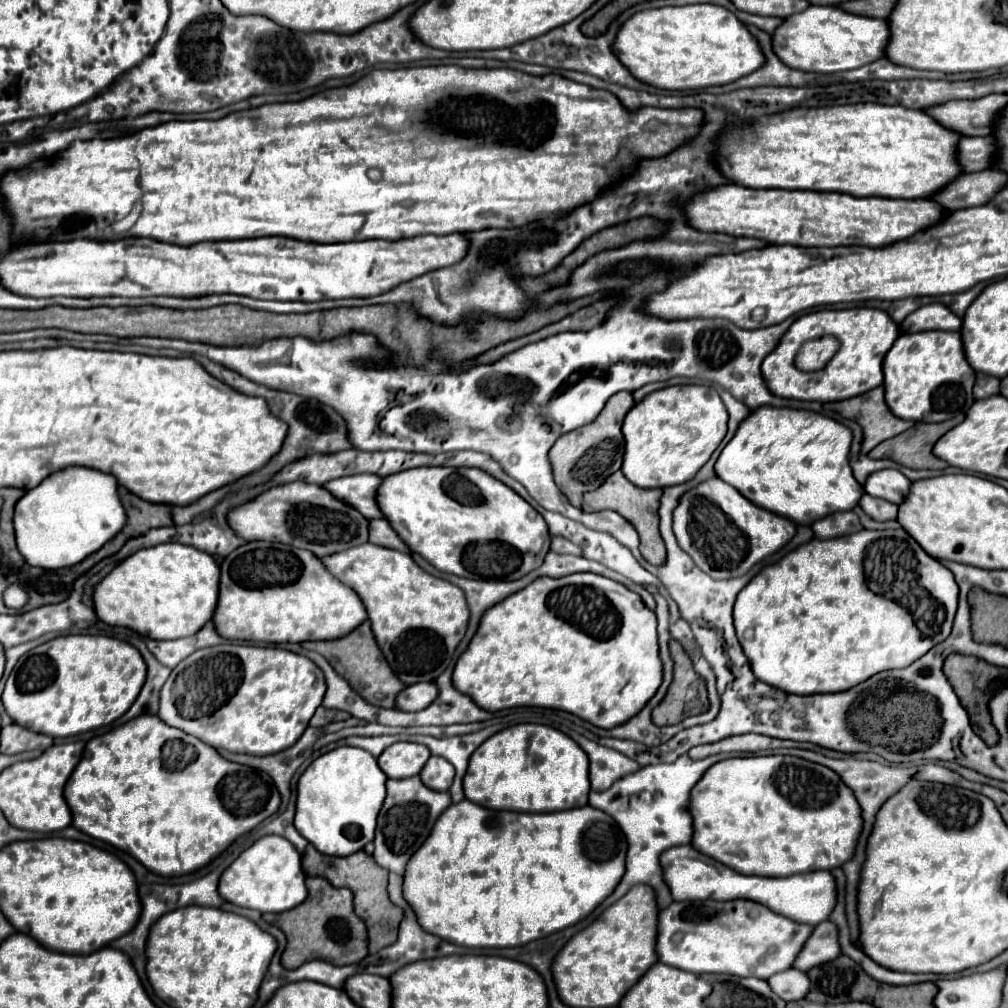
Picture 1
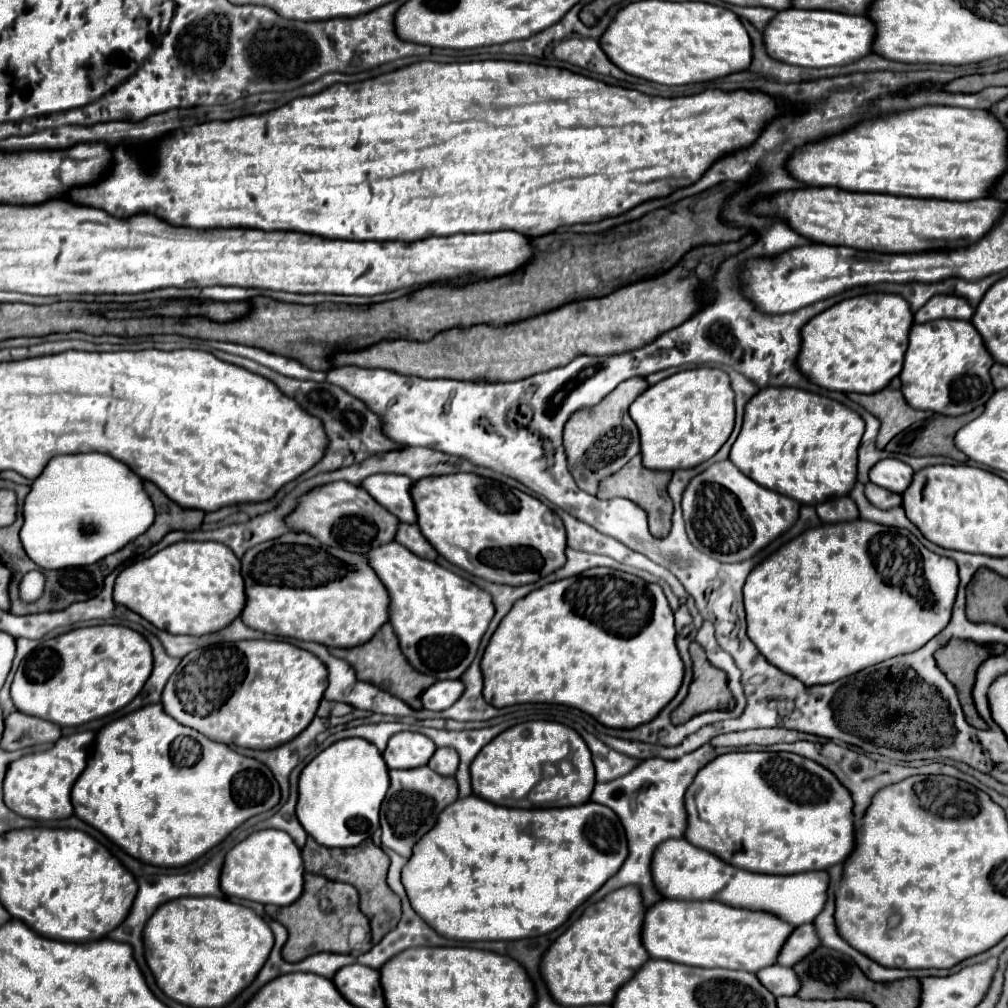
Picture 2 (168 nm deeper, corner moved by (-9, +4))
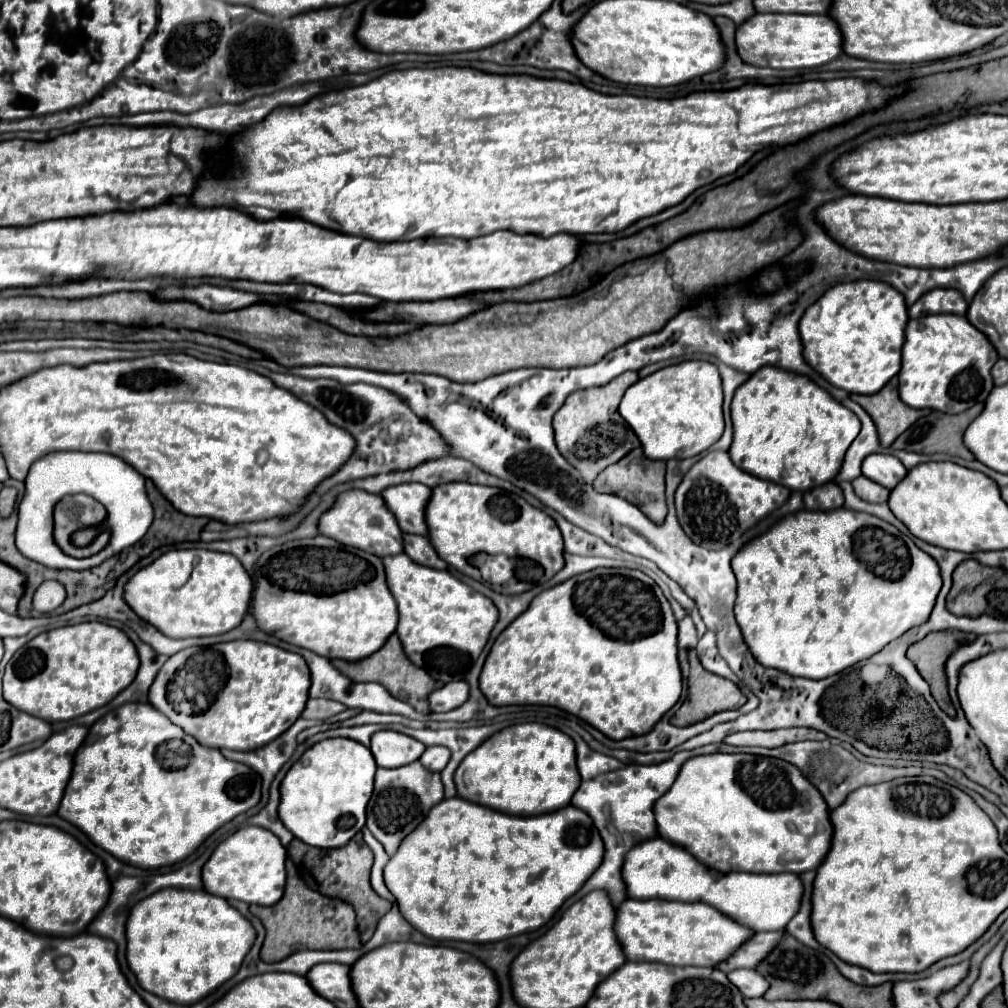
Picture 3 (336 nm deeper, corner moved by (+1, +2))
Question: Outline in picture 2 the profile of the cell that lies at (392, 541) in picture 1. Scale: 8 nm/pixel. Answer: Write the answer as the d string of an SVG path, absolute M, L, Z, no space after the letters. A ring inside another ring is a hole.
M401 523L395 541L401 543L401 545L405 545L409 551L413 551L415 555L419 555L419 557L423 557L423 559L431 559L431 561L437 559L437 551L435 551L433 545L421 535L421 531L419 531L417 525Z

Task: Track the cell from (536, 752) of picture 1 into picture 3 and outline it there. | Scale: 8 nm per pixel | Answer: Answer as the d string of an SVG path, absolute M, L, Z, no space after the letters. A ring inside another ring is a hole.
M521 723L507 727L491 735L485 743L481 743L481 747L471 751L461 761L461 767L455 771L455 785L459 797L469 799L471 803L481 803L483 807L505 811L509 815L541 815L557 811L571 803L573 793L581 785L581 777L577 775L573 739L559 729L543 723Z

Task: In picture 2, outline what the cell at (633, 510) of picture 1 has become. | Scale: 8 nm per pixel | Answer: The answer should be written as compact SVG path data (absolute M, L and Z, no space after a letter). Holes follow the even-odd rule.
M635 455L623 469L613 473L611 477L605 477L599 483L597 497L599 499L611 499L611 497L625 497L635 501L639 507L645 509L649 515L649 529L655 537L665 537L671 529L671 513L673 513L673 501L667 493L667 483L671 481L671 471L651 471L643 467L641 455Z

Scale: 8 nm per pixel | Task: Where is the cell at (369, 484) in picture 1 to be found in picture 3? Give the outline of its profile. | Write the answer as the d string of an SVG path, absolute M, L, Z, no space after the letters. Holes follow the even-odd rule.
M401 483L387 487L379 495L383 497L389 511L395 515L403 533L427 535L425 505L429 501L431 487L425 487L421 483Z

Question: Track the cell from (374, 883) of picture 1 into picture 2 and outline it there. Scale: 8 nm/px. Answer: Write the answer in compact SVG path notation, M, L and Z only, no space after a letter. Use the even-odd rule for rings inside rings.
M365 839L359 845L359 853L351 853L351 861L355 861L355 865L351 865L351 869L347 869L347 873L343 873L343 877L347 877L347 883L355 881L355 889L359 891L359 897L361 897L361 911L371 921L373 943L379 943L383 939L383 935L389 933L391 929L395 929L395 925L401 919L401 899L389 889L389 885L385 881L387 869L389 869L389 857L371 839Z

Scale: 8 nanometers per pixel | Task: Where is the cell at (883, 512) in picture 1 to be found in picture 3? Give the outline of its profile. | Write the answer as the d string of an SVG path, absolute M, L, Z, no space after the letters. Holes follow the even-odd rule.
M863 475L853 481L853 489L867 503L885 503L889 499L889 489L873 483L871 479L867 479Z

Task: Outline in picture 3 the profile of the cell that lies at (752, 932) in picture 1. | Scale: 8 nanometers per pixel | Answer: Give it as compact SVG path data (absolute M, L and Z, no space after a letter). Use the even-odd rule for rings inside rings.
M627 899L617 907L615 933L625 951L627 961L657 961L665 965L715 967L721 959L729 959L749 935L755 931L723 915L707 903L681 901L635 901Z

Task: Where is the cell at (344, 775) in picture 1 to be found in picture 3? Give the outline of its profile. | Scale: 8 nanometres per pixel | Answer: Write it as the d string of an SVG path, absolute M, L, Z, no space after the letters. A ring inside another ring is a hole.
M323 739L303 753L281 783L279 817L303 843L343 847L365 825L365 809L373 793L377 765L371 751L351 739Z

